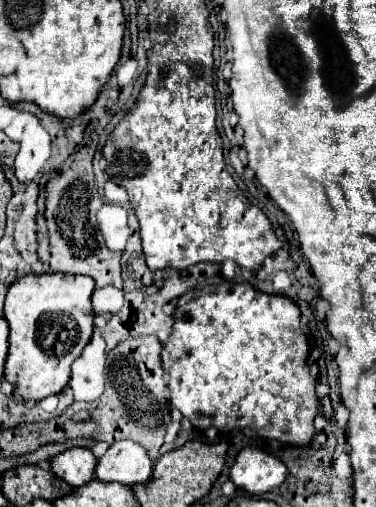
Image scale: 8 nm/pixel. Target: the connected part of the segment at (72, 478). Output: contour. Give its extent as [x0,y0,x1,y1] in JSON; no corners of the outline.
[51,448,97,488]

